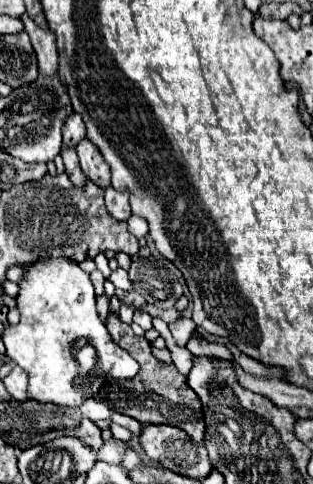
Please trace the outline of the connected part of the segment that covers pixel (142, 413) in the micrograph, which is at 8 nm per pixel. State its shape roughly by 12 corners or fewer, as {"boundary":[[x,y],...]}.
{"boundary":[[109,311],[113,341],[137,359],[97,399],[143,425],[181,427],[203,441],[201,401],[173,363]]}

